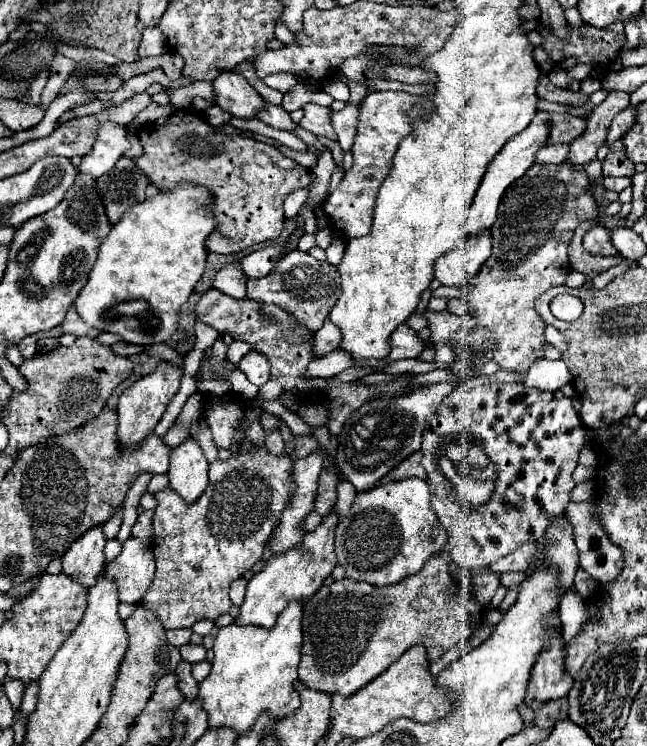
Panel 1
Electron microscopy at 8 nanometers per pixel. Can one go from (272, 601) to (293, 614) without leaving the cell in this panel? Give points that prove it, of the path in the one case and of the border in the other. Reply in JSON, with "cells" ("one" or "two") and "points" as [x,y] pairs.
{"cells":"two","points":[[234,623],[245,626],[255,625],[272,628],[277,621],[277,616],[288,606],[288,603],[295,600],[304,601]]}

